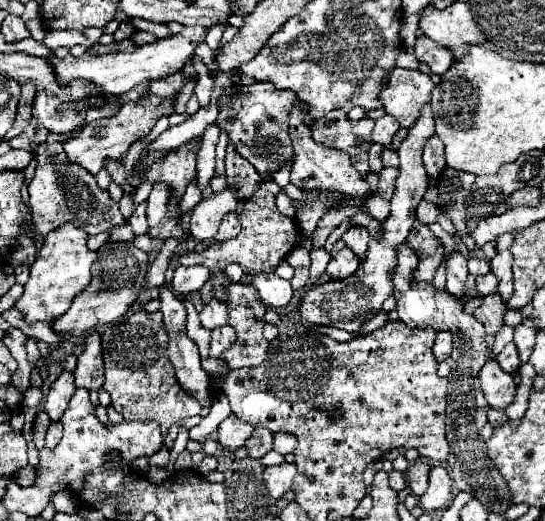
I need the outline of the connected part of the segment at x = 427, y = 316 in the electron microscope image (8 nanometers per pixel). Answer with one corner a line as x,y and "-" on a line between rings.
407,243
397,245
397,269
393,271
393,297
397,301
399,319
409,327
431,325
435,331
449,331
453,333
453,369
447,375
449,381
449,395
447,395
447,441
451,445
451,455
447,459
447,469
453,479
455,489
475,493
483,505
489,505
493,499
509,499
509,489
505,489
505,481
493,469
493,463
487,455
485,441
481,439
479,431
487,423
489,403
483,397
479,371
485,361
491,357
489,347
485,343
485,329
483,325
463,311
463,301
453,297
447,291
437,291
433,283
417,283
413,281
413,269
417,269
417,255
409,249

